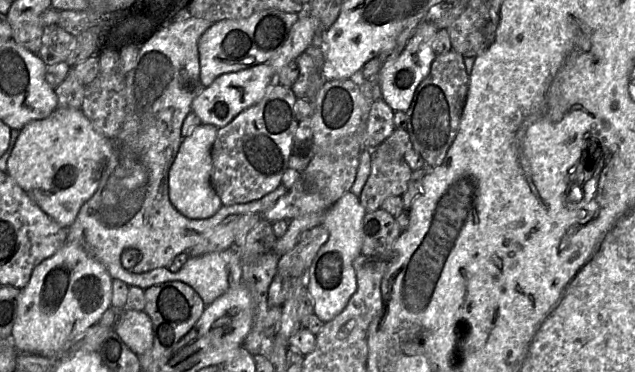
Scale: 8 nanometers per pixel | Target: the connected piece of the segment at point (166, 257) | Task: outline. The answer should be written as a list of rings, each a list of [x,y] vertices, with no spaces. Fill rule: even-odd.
[[[190,17],[180,21],[173,21],[167,25],[159,26],[158,31],[152,36],[151,39],[144,42],[140,45],[139,55],[135,62],[134,67],[128,72],[126,75],[126,87],[125,87],[125,100],[126,100],[126,107],[125,107],[125,118],[122,124],[122,127],[119,133],[112,138],[112,155],[111,158],[105,168],[105,171],[99,181],[98,188],[94,195],[87,200],[80,208],[78,215],[74,222],[68,228],[68,235],[67,235],[67,242],[78,243],[82,246],[91,256],[96,258],[100,261],[105,268],[107,269],[108,273],[112,277],[112,279],[119,279],[125,282],[129,286],[137,286],[142,288],[143,290],[151,287],[153,285],[157,285],[160,283],[168,282],[168,281],[181,281],[189,286],[191,286],[201,297],[204,304],[207,306],[211,304],[215,299],[220,297],[226,290],[229,288],[229,281],[227,276],[227,268],[224,266],[224,258],[227,262],[227,250],[225,252],[213,252],[208,253],[199,257],[189,257],[187,262],[181,267],[180,270],[177,272],[170,271],[167,266],[168,264],[180,253],[186,252],[189,248],[193,245],[197,244],[201,241],[208,233],[210,233],[219,223],[221,223],[228,215],[235,214],[235,215],[242,215],[247,213],[258,213],[262,214],[265,210],[272,207],[275,202],[283,195],[288,192],[288,189],[284,185],[280,185],[272,192],[266,194],[260,199],[250,201],[248,203],[240,203],[234,205],[222,205],[221,208],[211,217],[206,219],[189,219],[183,214],[181,214],[171,203],[168,193],[168,173],[174,159],[178,153],[182,135],[181,135],[181,128],[183,121],[187,114],[192,110],[191,104],[194,98],[196,98],[204,89],[205,86],[201,83],[200,80],[200,63],[199,63],[199,52],[198,52],[198,41],[201,35],[213,24],[211,21],[207,21],[205,19]],[[127,248],[135,248],[138,249],[141,253],[141,260],[137,263],[132,269],[127,270],[122,267],[120,262],[121,254]]]

